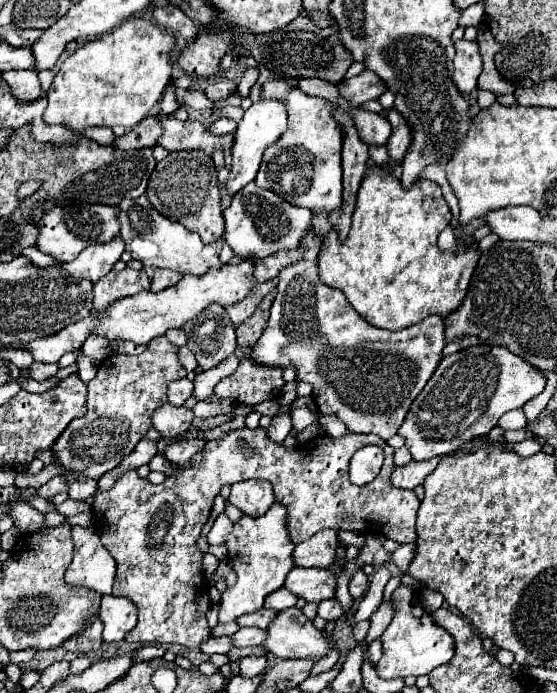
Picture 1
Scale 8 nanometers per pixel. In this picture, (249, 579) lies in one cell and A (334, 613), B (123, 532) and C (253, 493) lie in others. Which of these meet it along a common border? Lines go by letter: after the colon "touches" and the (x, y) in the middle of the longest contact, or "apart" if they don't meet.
A: apart
B: touches (286, 521)
C: touches (260, 515)

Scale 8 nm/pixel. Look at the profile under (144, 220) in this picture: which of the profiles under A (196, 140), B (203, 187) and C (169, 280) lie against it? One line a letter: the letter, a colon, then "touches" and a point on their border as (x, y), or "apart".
A: apart
B: touches (177, 221)
C: touches (170, 269)

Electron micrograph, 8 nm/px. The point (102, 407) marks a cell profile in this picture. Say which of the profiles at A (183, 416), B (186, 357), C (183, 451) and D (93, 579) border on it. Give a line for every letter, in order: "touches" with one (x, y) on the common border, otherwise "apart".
A: touches (154, 411)
B: touches (180, 363)
C: apart
D: apart

